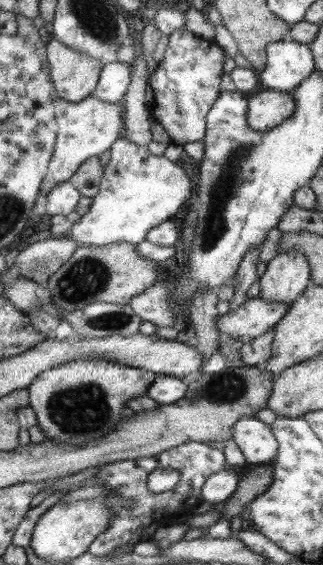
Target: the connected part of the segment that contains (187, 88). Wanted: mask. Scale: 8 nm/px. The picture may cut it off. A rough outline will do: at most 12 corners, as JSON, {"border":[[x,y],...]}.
{"border":[[172,30],[145,106],[170,142],[206,135],[223,50]]}

